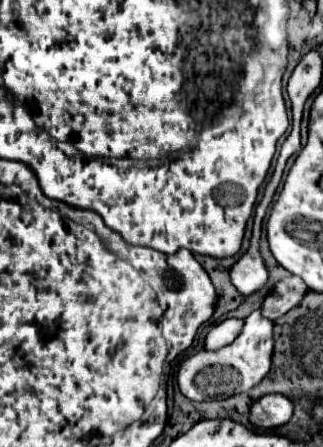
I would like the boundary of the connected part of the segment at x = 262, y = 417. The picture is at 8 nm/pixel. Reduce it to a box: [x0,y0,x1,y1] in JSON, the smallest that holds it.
[250,393,294,429]

